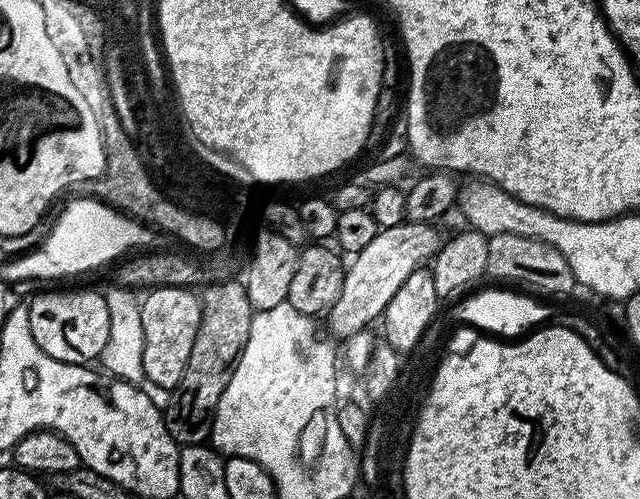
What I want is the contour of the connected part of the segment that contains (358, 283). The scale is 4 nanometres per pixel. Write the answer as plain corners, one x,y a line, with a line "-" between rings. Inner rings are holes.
407,221
377,230
374,241
366,245
357,255
351,256
344,272
342,291
334,301
332,310
327,312
328,327
336,335
347,337
356,331
369,328
370,323
379,320
384,314
390,297
398,293
402,281
410,273
421,270
426,261
440,250
442,235
435,231
432,223
409,223

